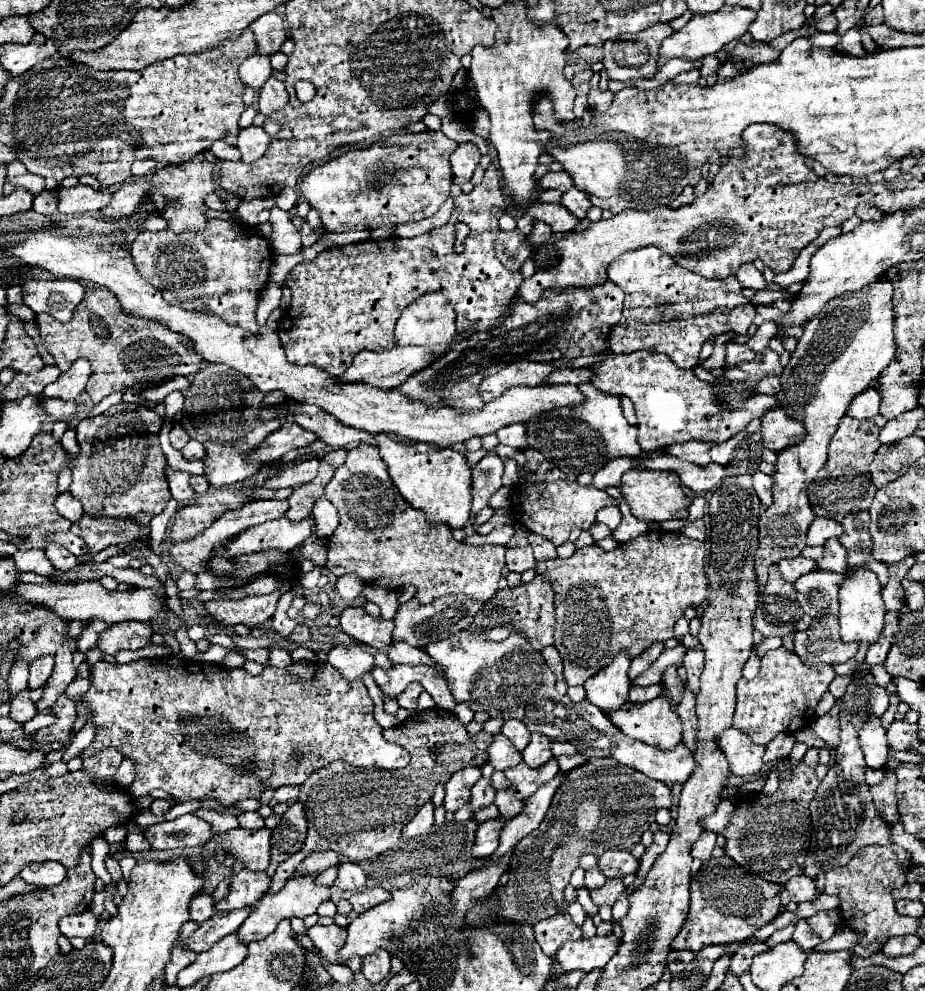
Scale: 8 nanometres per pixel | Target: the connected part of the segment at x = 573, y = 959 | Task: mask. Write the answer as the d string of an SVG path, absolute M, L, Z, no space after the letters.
M615 934L609 936L593 936L575 942L565 942L563 948L555 954L555 960L565 970L585 970L591 972L595 968L603 968L619 948L619 938Z

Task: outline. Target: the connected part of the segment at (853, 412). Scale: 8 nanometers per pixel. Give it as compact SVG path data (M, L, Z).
M875 388L863 390L861 394L857 394L853 398L853 402L847 408L847 416L857 418L857 420L867 420L879 414L879 404L881 404L881 396L877 394Z

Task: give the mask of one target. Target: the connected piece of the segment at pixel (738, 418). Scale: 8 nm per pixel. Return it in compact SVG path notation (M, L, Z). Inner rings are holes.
M647 350L631 354L609 352L603 362L595 362L589 368L595 370L591 378L595 388L605 394L627 396L635 404L639 444L645 452L659 452L671 442L687 440L721 444L743 430L753 418L763 418L767 410L777 408L773 396L755 394L747 400L743 410L727 410L723 404L715 402L711 384L699 380L693 370L677 368L667 354L653 354Z

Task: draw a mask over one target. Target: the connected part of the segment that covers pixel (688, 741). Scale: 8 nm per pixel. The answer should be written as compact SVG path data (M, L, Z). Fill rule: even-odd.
M685 686L683 698L679 700L679 708L677 714L683 722L683 744L689 750L695 750L695 724L697 724L697 716L695 716L695 694Z

